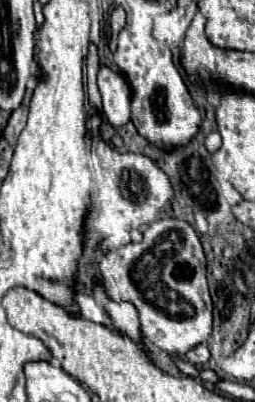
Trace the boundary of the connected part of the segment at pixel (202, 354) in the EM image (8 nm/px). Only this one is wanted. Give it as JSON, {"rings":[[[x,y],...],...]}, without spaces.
{"rings":[[[198,344],[198,346],[192,348],[184,358],[186,358],[188,362],[192,362],[194,366],[206,366],[208,360],[210,360],[210,352],[208,352],[206,344]]]}

